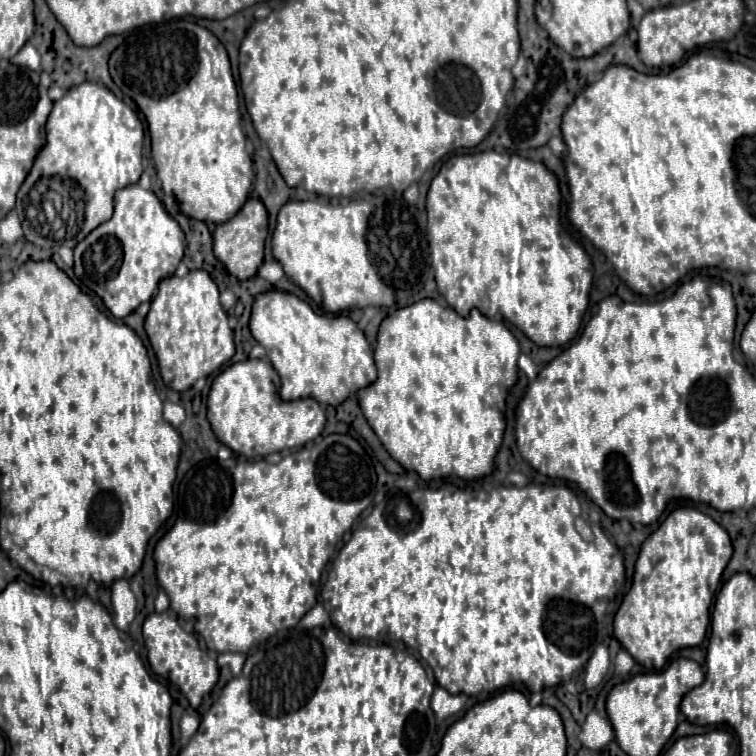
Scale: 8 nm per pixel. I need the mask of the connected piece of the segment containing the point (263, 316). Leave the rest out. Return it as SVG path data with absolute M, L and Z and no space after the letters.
M260 294L252 308L250 330L282 378L280 396L284 400L314 398L324 406L338 406L378 378L374 352L364 332L348 316L312 312L312 308L294 294Z

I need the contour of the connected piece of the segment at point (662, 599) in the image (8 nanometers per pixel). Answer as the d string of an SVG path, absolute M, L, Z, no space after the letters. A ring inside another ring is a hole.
M676 508L668 514L668 518L660 524L660 528L648 536L642 544L636 572L632 580L630 592L624 596L620 610L614 618L614 636L630 652L630 656L642 664L650 672L660 672L672 654L700 646L706 638L706 630L710 624L710 604L720 588L722 572L726 570L730 558L734 554L732 540L728 532L716 524L710 516L694 510L694 508Z

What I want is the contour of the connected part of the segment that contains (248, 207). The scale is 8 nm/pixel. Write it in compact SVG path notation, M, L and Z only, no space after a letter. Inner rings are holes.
M250 198L232 220L216 226L216 230L214 230L214 254L232 276L236 276L238 280L248 280L248 278L258 274L258 268L264 262L266 234L268 234L268 212L258 198Z

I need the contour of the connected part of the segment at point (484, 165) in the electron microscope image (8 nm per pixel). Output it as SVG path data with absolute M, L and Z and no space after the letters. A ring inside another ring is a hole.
M494 150L480 152L480 154L456 154L450 160L446 160L442 164L438 176L432 180L432 186L430 186L430 192L428 192L428 200L426 200L432 270L434 270L434 276L436 276L438 290L446 298L446 302L460 316L468 316L472 308L478 308L484 316L488 316L492 320L510 322L518 330L522 330L538 346L562 346L562 344L570 342L578 334L582 316L588 310L588 298L590 298L594 274L592 274L592 260L590 260L590 256L586 254L586 250L576 240L572 240L564 232L564 228L562 228L562 224L558 220L560 204L562 204L562 192L560 192L558 178L542 162L532 162L532 160L520 158L516 154L498 154Z

